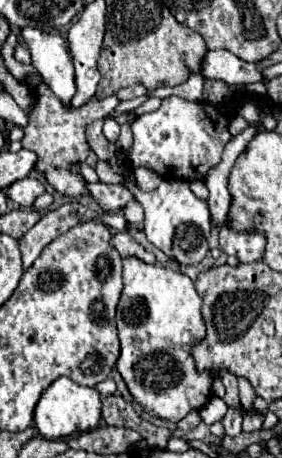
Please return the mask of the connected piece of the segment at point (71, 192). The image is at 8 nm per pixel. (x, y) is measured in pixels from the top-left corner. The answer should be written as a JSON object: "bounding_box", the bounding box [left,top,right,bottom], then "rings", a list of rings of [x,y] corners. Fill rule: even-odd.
{"bounding_box":[21,82,119,198],"rings":[[[39,82],[37,86],[31,86],[31,92],[35,96],[35,104],[29,112],[29,124],[23,128],[25,136],[21,140],[21,146],[27,150],[33,150],[37,154],[35,170],[45,176],[47,184],[57,190],[61,196],[69,198],[81,198],[87,196],[87,180],[79,172],[79,164],[85,162],[87,154],[91,152],[87,138],[85,138],[85,128],[93,120],[105,118],[119,106],[119,98],[116,94],[98,99],[93,96],[85,106],[78,109],[67,108],[51,90],[45,86],[45,82]]]}

